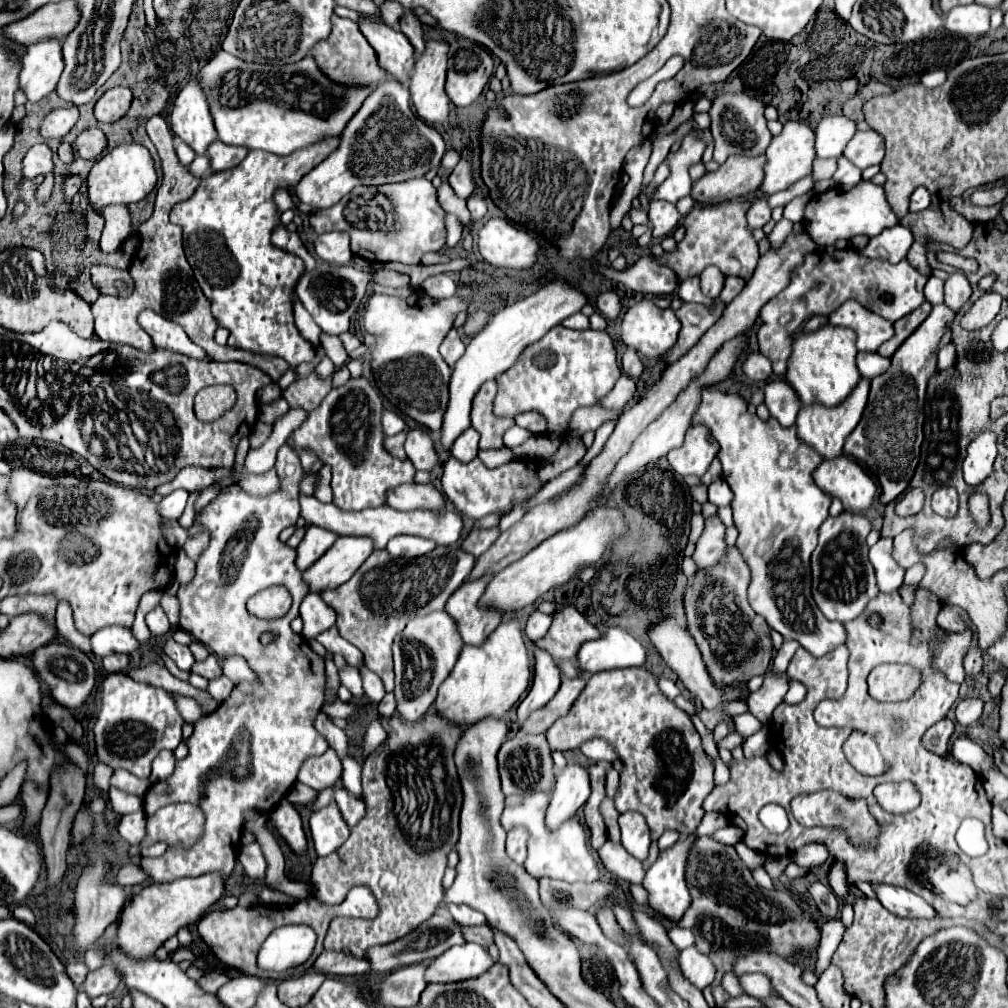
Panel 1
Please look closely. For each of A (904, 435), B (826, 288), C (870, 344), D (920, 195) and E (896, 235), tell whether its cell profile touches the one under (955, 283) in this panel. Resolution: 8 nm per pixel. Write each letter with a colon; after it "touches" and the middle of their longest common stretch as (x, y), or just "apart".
A: touches (949, 306)
B: apart
C: apart
D: apart
E: apart

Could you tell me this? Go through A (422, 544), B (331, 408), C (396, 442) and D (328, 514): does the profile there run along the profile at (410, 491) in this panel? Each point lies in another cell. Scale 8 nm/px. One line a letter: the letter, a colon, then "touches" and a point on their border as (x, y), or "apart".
A: apart
B: touches (394, 487)
C: apart
D: touches (414, 509)

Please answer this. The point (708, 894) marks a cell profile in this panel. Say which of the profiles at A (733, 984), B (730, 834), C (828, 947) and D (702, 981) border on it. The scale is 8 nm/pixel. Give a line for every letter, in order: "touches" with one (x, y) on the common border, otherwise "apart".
A: touches (723, 976)
B: touches (720, 842)
C: touches (820, 935)
D: touches (708, 960)

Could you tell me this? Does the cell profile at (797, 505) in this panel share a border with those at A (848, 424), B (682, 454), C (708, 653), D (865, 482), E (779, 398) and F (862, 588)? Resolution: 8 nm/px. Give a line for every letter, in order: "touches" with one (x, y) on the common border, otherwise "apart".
A: touches (805, 444)
B: touches (710, 434)
C: touches (748, 587)
D: touches (816, 483)
E: touches (780, 423)
F: touches (811, 577)

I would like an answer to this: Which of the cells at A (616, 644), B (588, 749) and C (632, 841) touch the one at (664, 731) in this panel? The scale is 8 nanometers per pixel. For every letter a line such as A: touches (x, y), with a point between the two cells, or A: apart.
A: touches (608, 669)
B: touches (604, 740)
C: touches (643, 817)

